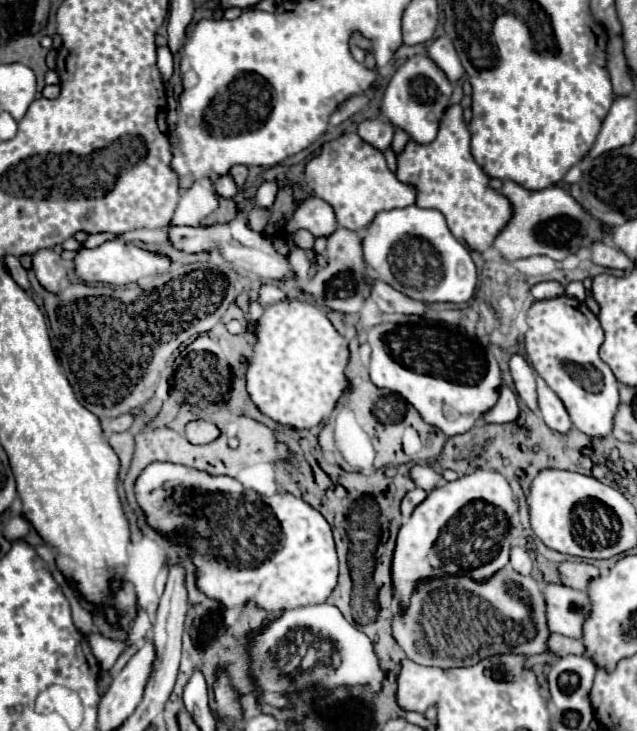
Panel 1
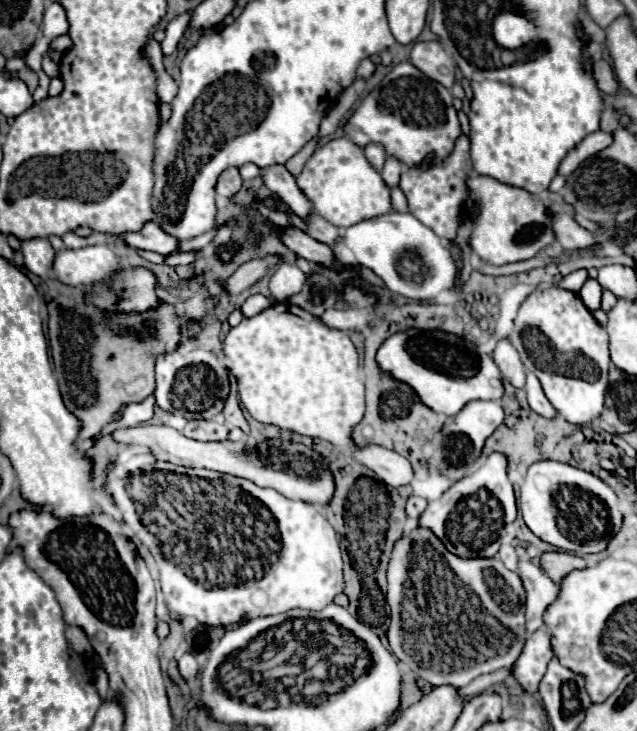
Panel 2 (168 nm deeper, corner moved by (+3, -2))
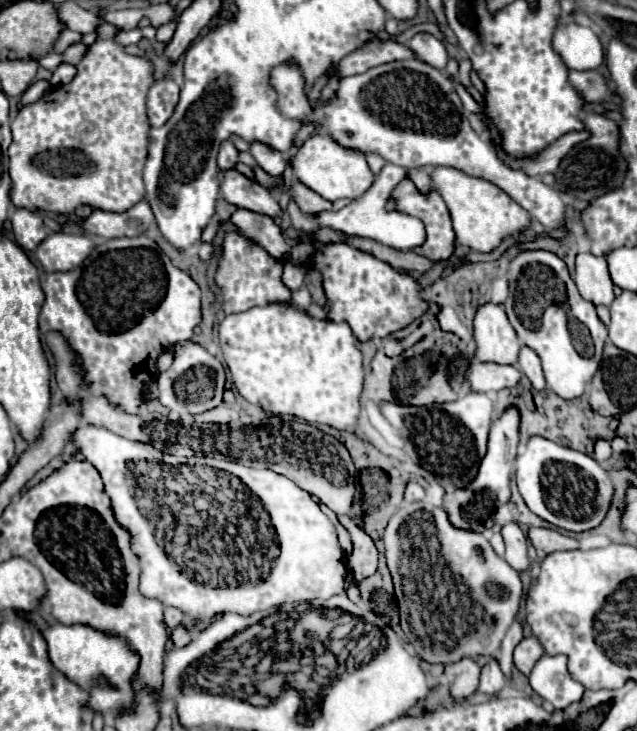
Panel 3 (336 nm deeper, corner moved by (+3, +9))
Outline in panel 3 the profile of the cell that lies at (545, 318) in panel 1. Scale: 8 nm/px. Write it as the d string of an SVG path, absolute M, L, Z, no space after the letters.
M524 251L508 269L514 305L508 311L510 325L520 341L536 351L542 361L548 387L562 399L576 399L586 393L608 339L606 325L598 319L594 305L582 299L570 279L566 263L548 251Z

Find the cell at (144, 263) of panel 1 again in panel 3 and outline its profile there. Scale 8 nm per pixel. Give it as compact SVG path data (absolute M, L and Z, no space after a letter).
M52 233L34 251L38 261L48 271L70 271L76 269L92 251L96 243L86 235L74 233Z

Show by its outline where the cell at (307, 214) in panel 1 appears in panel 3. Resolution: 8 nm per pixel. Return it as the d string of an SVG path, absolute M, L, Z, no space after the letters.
M252 143L252 145L250 145L250 153L252 153L252 157L256 159L256 163L258 163L266 173L270 173L272 177L284 175L286 159L284 159L284 155L278 153L276 149L270 149L268 145L262 145L262 143Z

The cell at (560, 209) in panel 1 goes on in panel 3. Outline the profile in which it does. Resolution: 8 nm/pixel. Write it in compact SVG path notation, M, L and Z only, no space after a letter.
M436 167L432 171L432 185L450 209L458 243L468 249L490 253L510 235L530 229L530 213L522 209L512 197L508 197L506 191L486 179L466 175L454 167Z

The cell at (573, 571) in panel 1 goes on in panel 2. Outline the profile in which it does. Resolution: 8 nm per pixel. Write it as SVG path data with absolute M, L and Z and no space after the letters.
M544 552L540 556L540 564L542 564L542 570L546 572L546 576L550 576L550 580L554 584L560 584L562 576L566 576L566 572L586 568L584 558L580 558L576 554L568 554L568 552Z

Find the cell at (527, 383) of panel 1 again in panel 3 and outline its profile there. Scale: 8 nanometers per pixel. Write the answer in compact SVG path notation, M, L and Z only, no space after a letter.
M486 303L474 317L476 359L500 365L518 365L518 349L522 347L504 309Z

